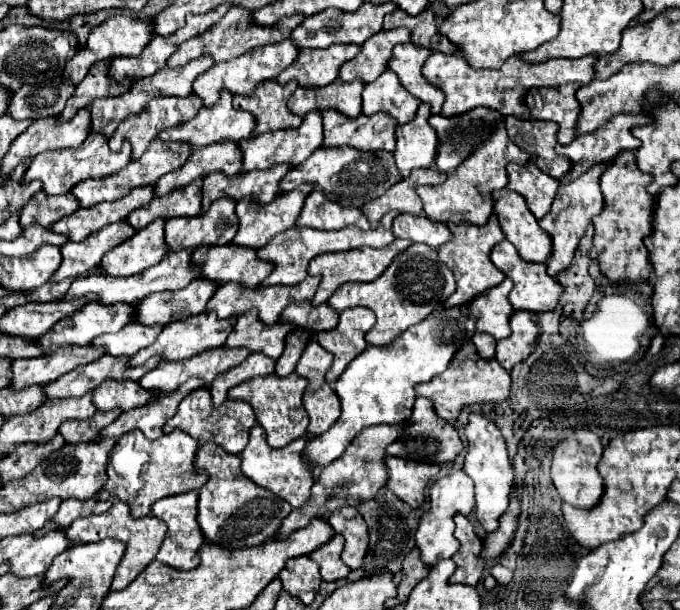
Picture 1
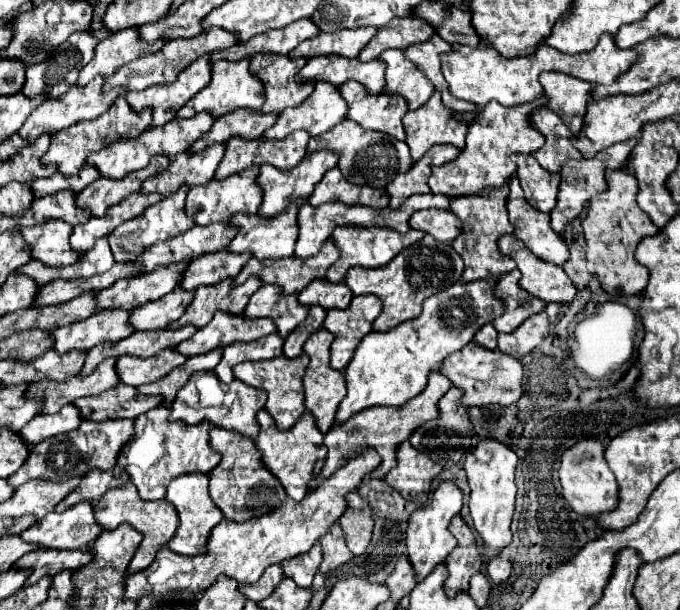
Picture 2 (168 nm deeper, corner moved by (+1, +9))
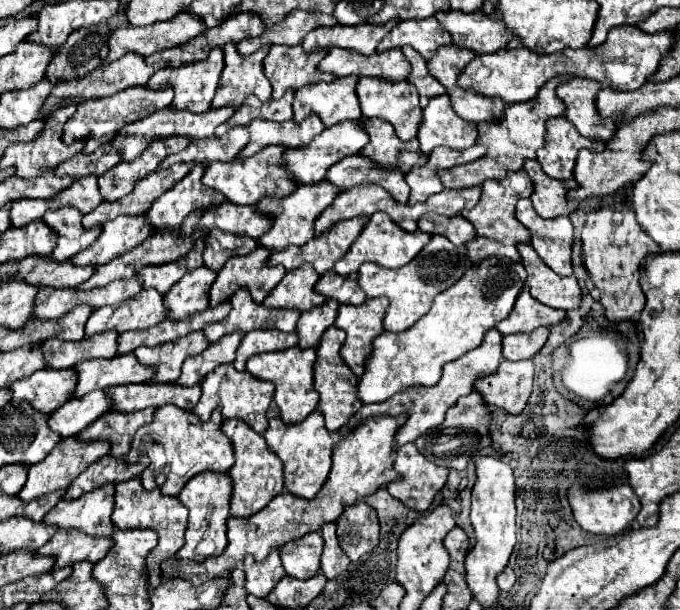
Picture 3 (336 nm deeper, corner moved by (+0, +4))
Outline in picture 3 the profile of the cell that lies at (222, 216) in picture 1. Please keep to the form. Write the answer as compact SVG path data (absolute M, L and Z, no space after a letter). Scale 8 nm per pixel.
M265 146L261 152L249 156L249 158L233 158L229 162L213 162L207 166L203 184L219 190L229 202L235 204L257 204L263 196L275 196L285 198L293 190L297 190L297 180L293 180L293 174L285 168L283 158L285 146Z

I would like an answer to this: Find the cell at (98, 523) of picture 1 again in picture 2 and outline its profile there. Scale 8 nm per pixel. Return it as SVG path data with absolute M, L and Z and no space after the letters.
M130 481L122 487L106 491L106 495L100 497L100 501L94 505L94 517L102 529L110 529L112 525L120 525L120 523L130 523L136 531L140 531L144 535L138 551L134 553L134 557L128 565L128 573L136 573L136 571L142 571L144 567L148 567L152 563L152 559L156 557L156 551L162 549L178 529L176 509L170 507L170 503L166 499L160 499L160 501L140 499L140 495L136 495L136 487L132 487Z

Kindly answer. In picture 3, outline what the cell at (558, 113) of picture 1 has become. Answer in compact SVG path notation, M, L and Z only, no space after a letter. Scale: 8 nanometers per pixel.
M573 78L557 88L557 96L565 102L567 110L565 116L577 126L577 130L587 138L601 138L603 142L611 140L615 134L617 124L623 120L621 114L617 116L601 116L597 112L595 100L601 84L593 80Z

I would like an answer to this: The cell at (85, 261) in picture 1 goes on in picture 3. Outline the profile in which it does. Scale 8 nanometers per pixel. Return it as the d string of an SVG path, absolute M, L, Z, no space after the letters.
M157 168L147 178L139 180L135 184L133 192L129 196L125 196L125 200L117 200L113 204L105 202L105 204L97 206L93 212L89 212L83 218L83 224L87 228L91 228L97 222L105 222L105 220L111 220L117 216L145 214L151 208L153 200L157 200L171 186L173 186L173 168Z

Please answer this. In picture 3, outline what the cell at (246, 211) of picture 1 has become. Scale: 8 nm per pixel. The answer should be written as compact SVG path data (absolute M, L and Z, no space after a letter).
M345 120L341 124L335 124L333 128L325 128L323 134L315 136L309 144L305 144L301 148L287 148L285 160L287 160L289 172L293 172L293 176L295 176L295 180L299 184L315 184L315 182L319 182L319 180L325 178L327 170L335 162L339 162L345 156L357 154L367 142L369 142L369 136L361 128L361 122L359 120Z

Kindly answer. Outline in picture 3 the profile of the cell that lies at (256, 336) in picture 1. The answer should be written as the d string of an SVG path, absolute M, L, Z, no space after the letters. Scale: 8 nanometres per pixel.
M301 264L283 276L283 280L271 290L263 304L267 308L297 308L305 312L327 300L323 294L315 292L317 280L319 274L315 272L313 264Z

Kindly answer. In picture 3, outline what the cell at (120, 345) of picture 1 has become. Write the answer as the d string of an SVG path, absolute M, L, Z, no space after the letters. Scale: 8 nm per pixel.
M201 266L181 278L167 294L165 306L169 308L171 320L183 320L195 312L203 312L209 306L209 288L215 282L217 272Z

